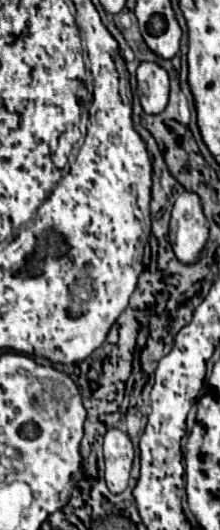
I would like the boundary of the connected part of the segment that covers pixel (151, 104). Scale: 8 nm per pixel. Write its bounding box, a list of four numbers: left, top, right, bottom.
[137,63,169,115]

